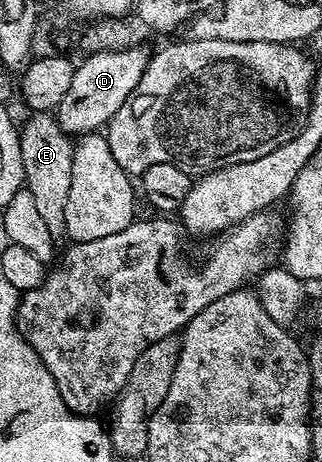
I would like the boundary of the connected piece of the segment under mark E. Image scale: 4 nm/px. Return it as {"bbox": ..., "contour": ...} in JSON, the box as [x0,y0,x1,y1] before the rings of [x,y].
{"bbox":[20,112,73,243],"contour":[[[32,112],[25,123],[20,126],[20,147],[21,159],[23,159],[23,169],[25,175],[25,187],[29,190],[35,200],[40,216],[43,218],[47,229],[55,243],[61,243],[61,240],[68,238],[66,231],[66,207],[67,198],[71,189],[71,167],[73,166],[73,143],[70,136],[63,132],[59,127],[56,116],[52,112],[38,113]]]}

